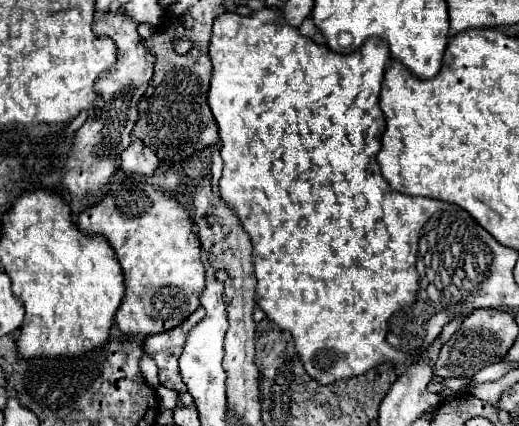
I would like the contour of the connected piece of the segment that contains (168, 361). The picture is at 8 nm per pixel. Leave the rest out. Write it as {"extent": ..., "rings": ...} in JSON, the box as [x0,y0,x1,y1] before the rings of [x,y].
{"extent":[144,308,204,392],"rings":[[[200,308],[200,310],[192,312],[180,326],[168,330],[168,332],[162,332],[162,334],[148,336],[144,340],[144,352],[150,354],[158,364],[160,384],[164,384],[176,392],[186,392],[186,384],[182,382],[182,376],[178,372],[178,358],[184,350],[186,334],[202,318],[204,318],[204,310]]]}

